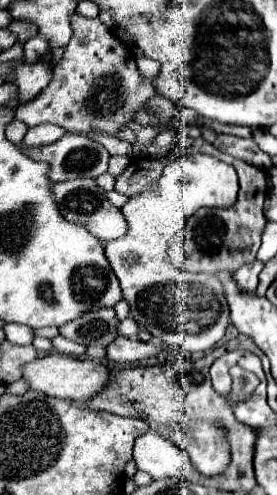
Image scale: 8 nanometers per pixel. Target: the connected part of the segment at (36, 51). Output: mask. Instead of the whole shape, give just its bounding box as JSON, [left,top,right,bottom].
[25,36,49,62]

